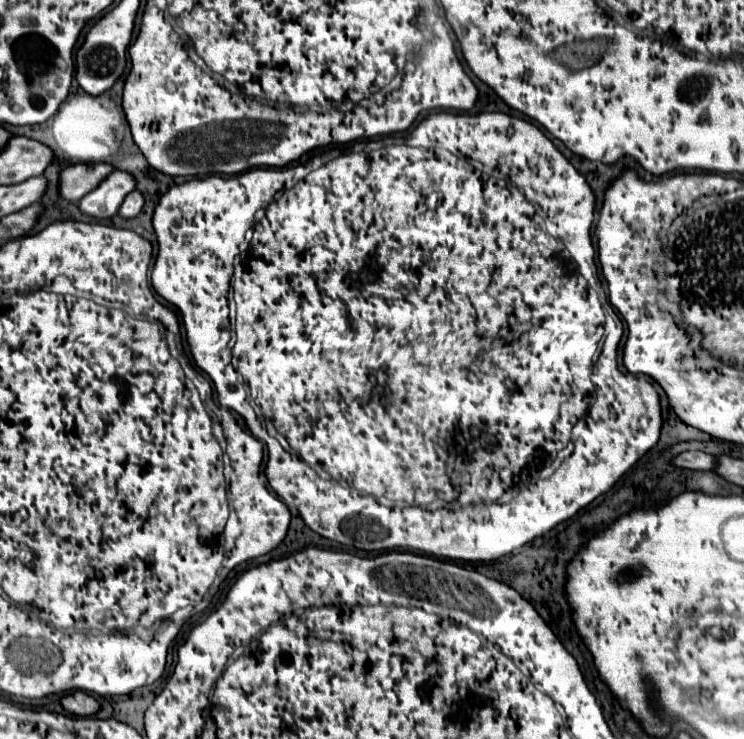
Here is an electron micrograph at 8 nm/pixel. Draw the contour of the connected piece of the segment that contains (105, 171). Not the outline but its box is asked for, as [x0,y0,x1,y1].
[60,162,114,202]

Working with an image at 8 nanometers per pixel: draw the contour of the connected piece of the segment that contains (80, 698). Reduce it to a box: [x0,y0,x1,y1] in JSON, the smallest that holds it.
[62,692,100,716]

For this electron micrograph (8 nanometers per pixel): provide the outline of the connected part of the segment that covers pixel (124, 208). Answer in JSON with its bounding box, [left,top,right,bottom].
[118,190,144,218]

